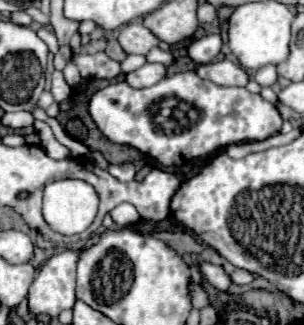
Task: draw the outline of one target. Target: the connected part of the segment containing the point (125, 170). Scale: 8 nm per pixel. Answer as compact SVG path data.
M122 163L122 165L110 165L110 173L120 181L132 181L136 175L136 169L132 163Z

